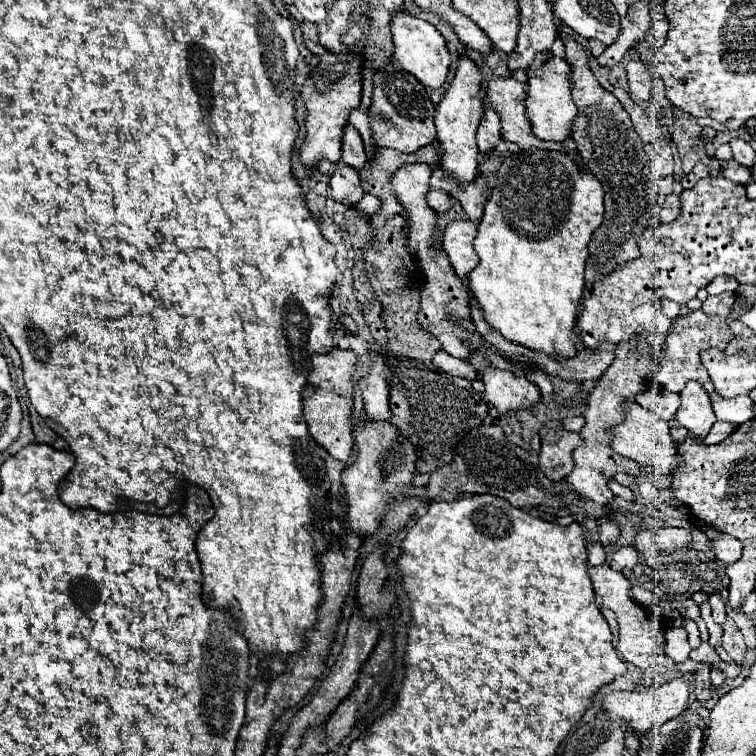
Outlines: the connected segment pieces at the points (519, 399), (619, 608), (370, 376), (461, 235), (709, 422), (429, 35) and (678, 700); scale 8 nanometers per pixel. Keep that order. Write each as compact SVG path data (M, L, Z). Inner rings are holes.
M486 368L482 382L486 386L484 400L490 402L500 416L506 416L510 410L532 408L542 398L540 390L530 380L518 380L516 376L510 376L510 372L498 368Z
M608 562L602 564L602 566L596 566L596 568L588 566L588 574L590 574L590 580L594 584L594 592L598 594L602 606L614 610L616 616L618 616L618 624L620 624L620 642L618 642L618 648L616 648L618 654L626 662L638 666L640 670L644 670L644 672L650 670L652 668L654 654L656 654L656 648L664 646L664 642L666 642L664 640L666 626L662 622L658 622L655 616L651 612L648 612L646 608L638 606L630 598L630 582L622 582L622 574L620 572L614 572L608 566ZM652 615L653 618L650 618Z
M372 352L372 362L374 364L370 366L370 372L358 382L358 388L364 396L364 412L372 422L390 422L390 390L384 376L382 354Z
M452 220L444 228L442 250L446 252L454 272L462 280L466 280L466 276L472 272L474 266L478 266L478 260L480 260L472 246L476 232L478 232L478 228L470 220Z
M690 380L680 392L682 406L676 412L676 422L688 428L694 436L708 436L710 428L716 422L716 414L710 404L710 396L700 382Z
M398 14L392 20L392 36L394 36L394 56L402 64L406 72L410 72L424 88L440 88L446 82L448 68L450 68L450 54L442 34L430 24L420 18Z
M676 678L662 686L650 686L636 692L610 692L604 700L604 710L612 718L620 718L626 724L630 724L636 732L646 732L680 716L688 708L688 696L690 696L690 682Z

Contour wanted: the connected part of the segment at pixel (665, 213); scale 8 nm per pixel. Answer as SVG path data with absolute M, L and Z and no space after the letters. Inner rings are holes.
M670 194L670 196L666 198L666 204L664 204L662 212L660 212L660 222L672 222L672 220L680 214L680 206L682 206L680 196Z

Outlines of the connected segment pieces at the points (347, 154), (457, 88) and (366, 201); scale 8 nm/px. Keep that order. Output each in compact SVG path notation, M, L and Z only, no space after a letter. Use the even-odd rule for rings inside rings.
M346 126L346 136L342 142L342 162L360 170L366 166L368 158L366 158L366 150L362 148L362 138L358 136L358 132L354 132L354 128Z
M460 54L456 76L446 90L442 102L436 108L436 132L438 132L438 144L442 148L442 162L440 168L450 172L458 182L466 184L474 180L478 170L478 144L476 144L476 130L480 126L480 120L484 116L484 100L482 100L482 82L484 76L476 68L476 64L466 56Z
M364 194L356 208L358 208L362 214L366 214L366 216L374 216L374 214L378 214L378 210L380 210L380 198L376 198L376 196L372 196L372 194Z

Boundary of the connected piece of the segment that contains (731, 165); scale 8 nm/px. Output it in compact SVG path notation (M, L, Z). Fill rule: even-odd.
M736 160L722 162L722 176L730 178L732 182L742 184L742 186L746 186L748 182L752 182L752 172L750 172L750 168L746 168L746 166L738 164Z

